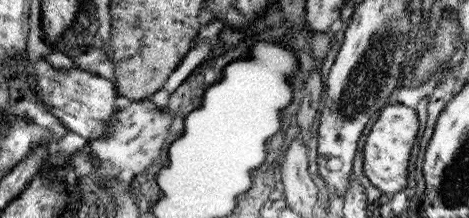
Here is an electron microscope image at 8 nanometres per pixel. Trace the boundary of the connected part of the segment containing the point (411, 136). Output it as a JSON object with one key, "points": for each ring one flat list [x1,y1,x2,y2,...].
{"points":[[388,104,378,113,378,118,364,144,364,171,374,187,384,193,398,193,406,187,408,164,412,155,412,145,418,133,416,110,404,104]]}

